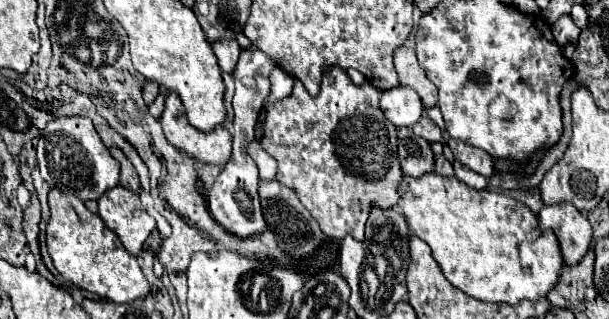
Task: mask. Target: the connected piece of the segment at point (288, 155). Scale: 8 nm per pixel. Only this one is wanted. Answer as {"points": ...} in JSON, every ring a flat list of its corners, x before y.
{"points":[[330,66,322,74,318,96,310,96,304,84,296,80,288,98,266,106,260,142,278,162,276,180,296,192,298,200,330,238,342,240,346,234,352,234,356,240,364,240,364,224,370,210,392,208,398,204,398,182,402,180,402,170,396,152,396,126,382,114,378,104,380,96,382,92,372,84,364,82,362,86,356,86,348,78,346,70]]}

